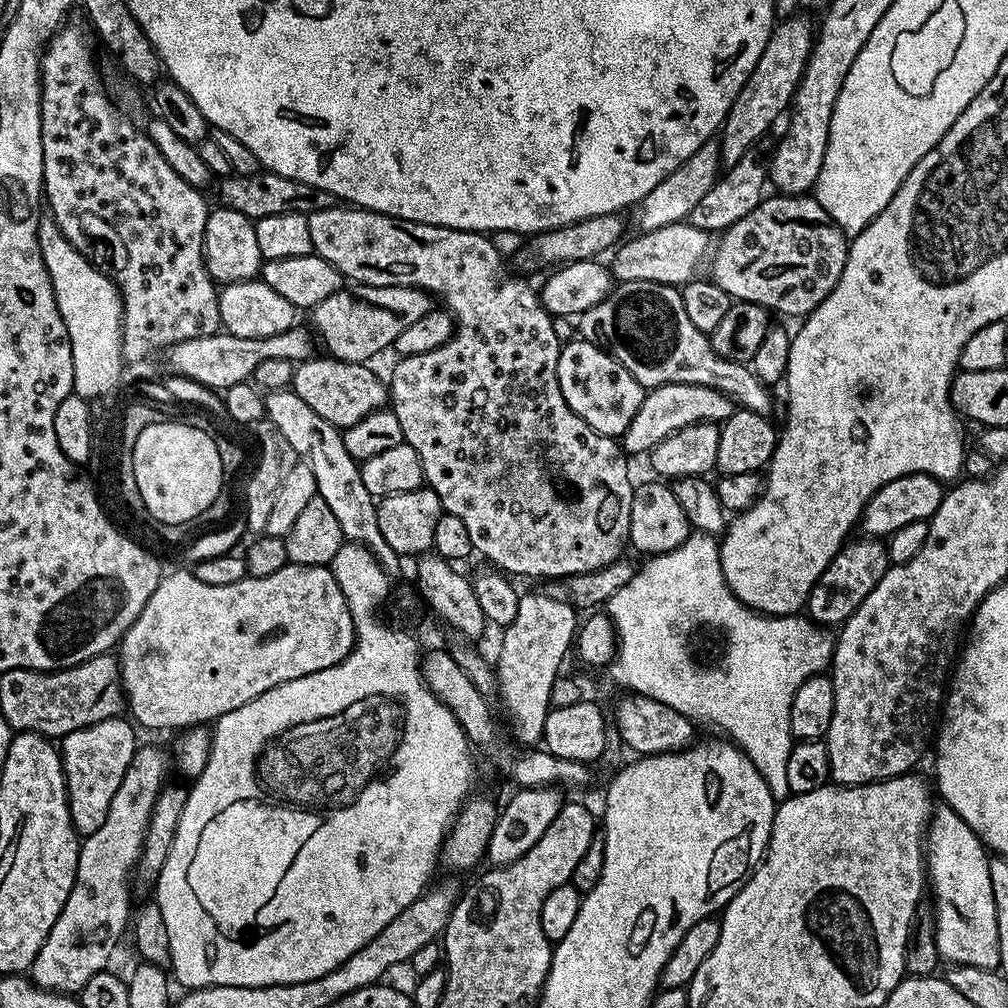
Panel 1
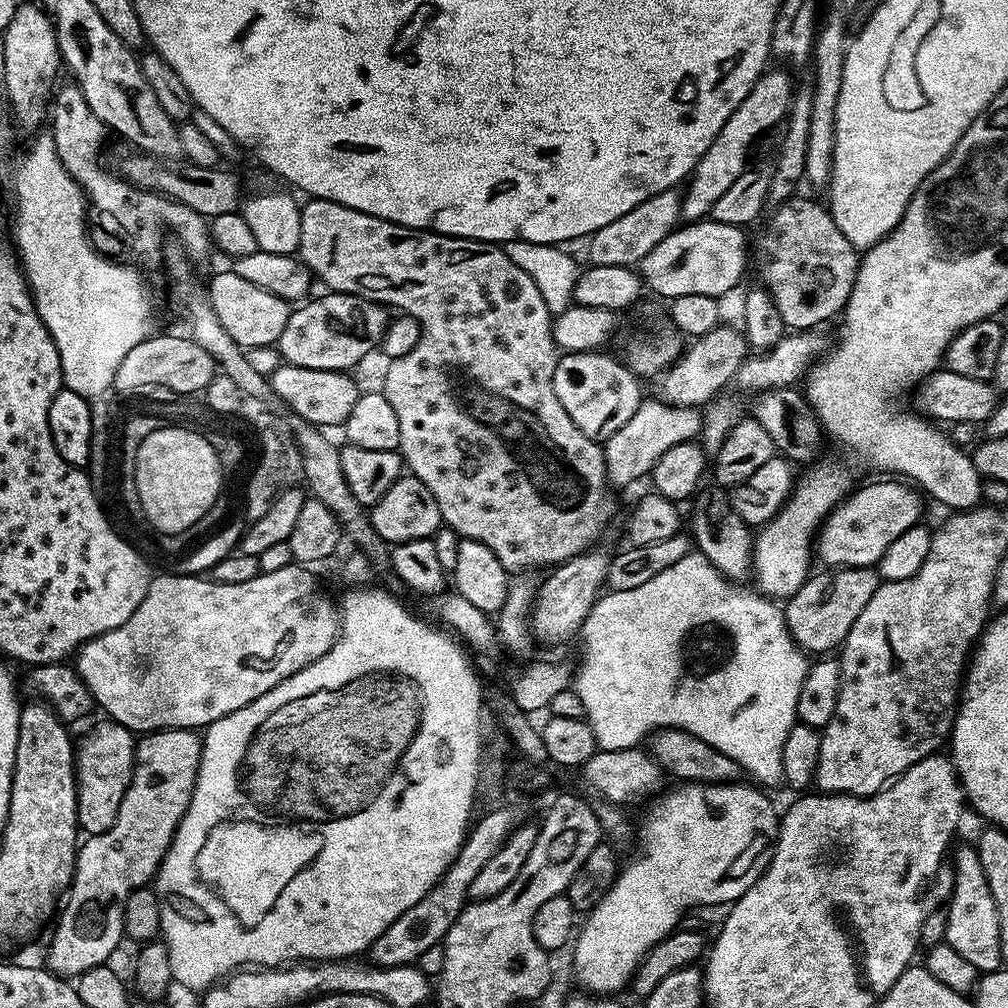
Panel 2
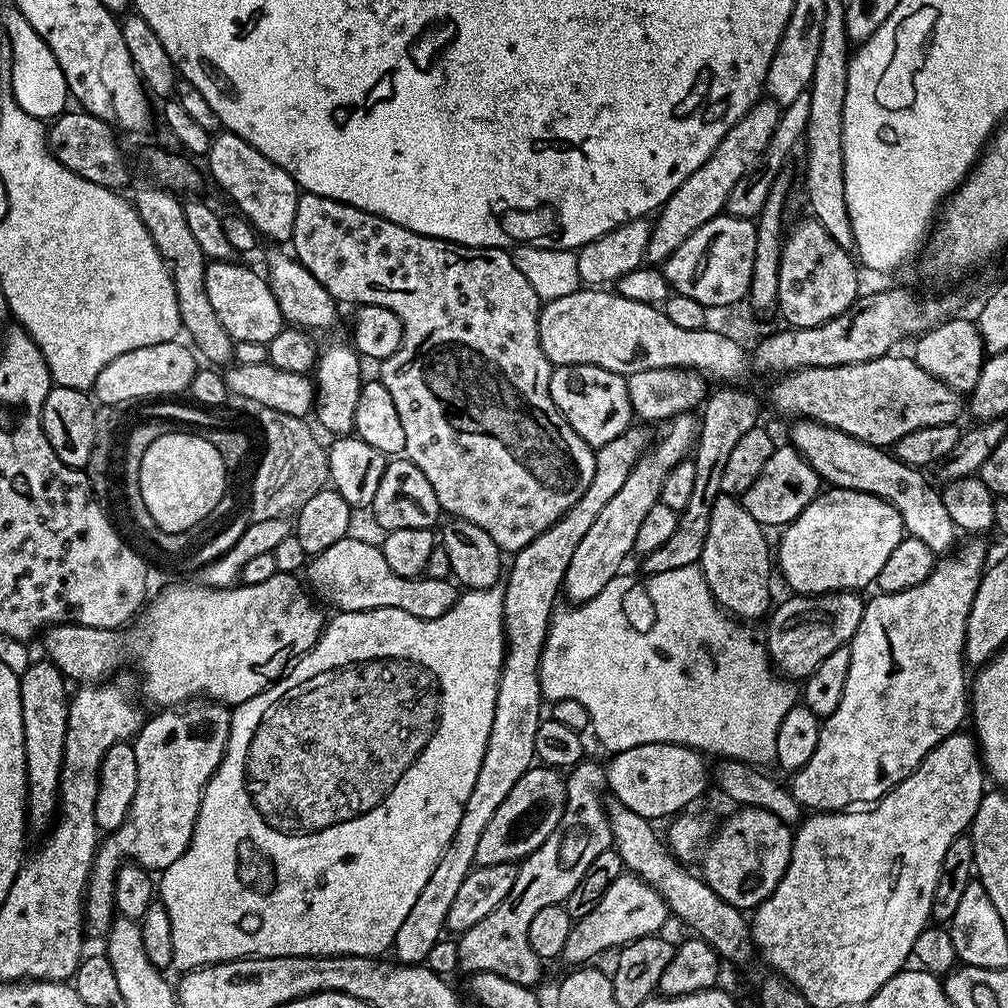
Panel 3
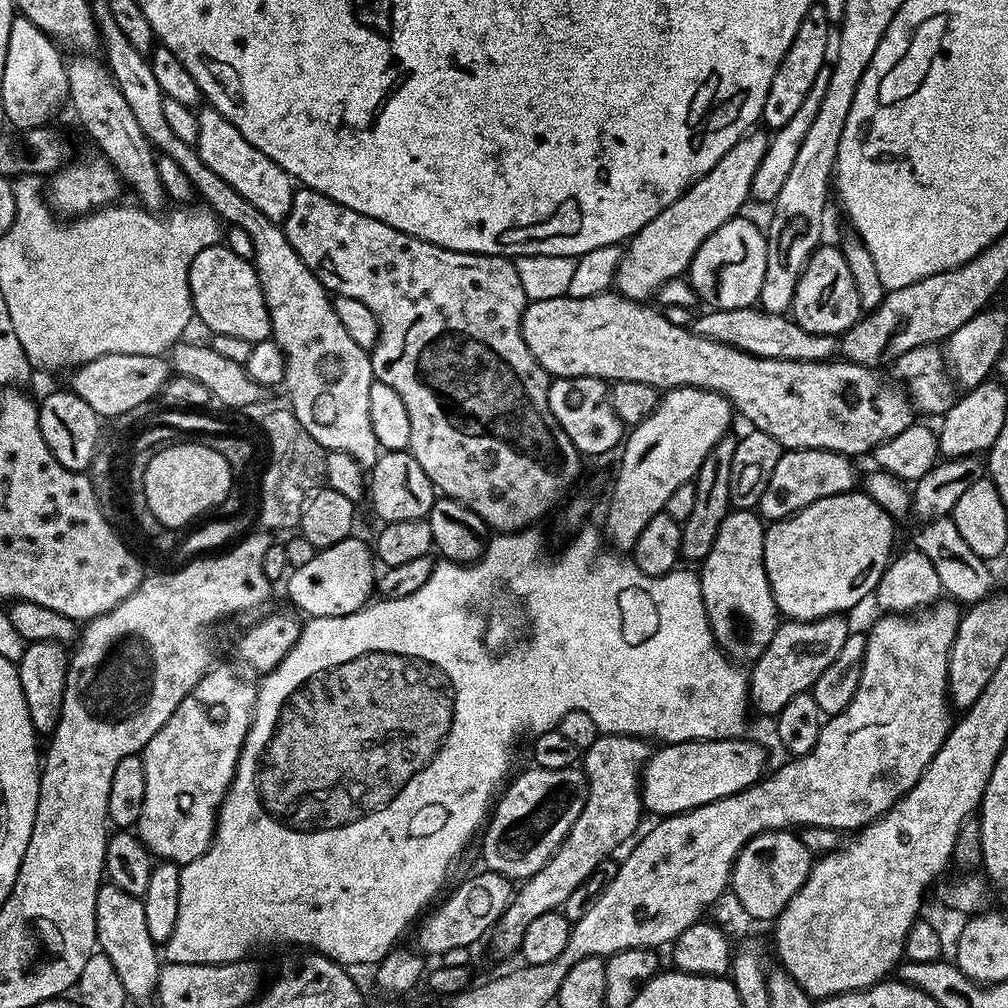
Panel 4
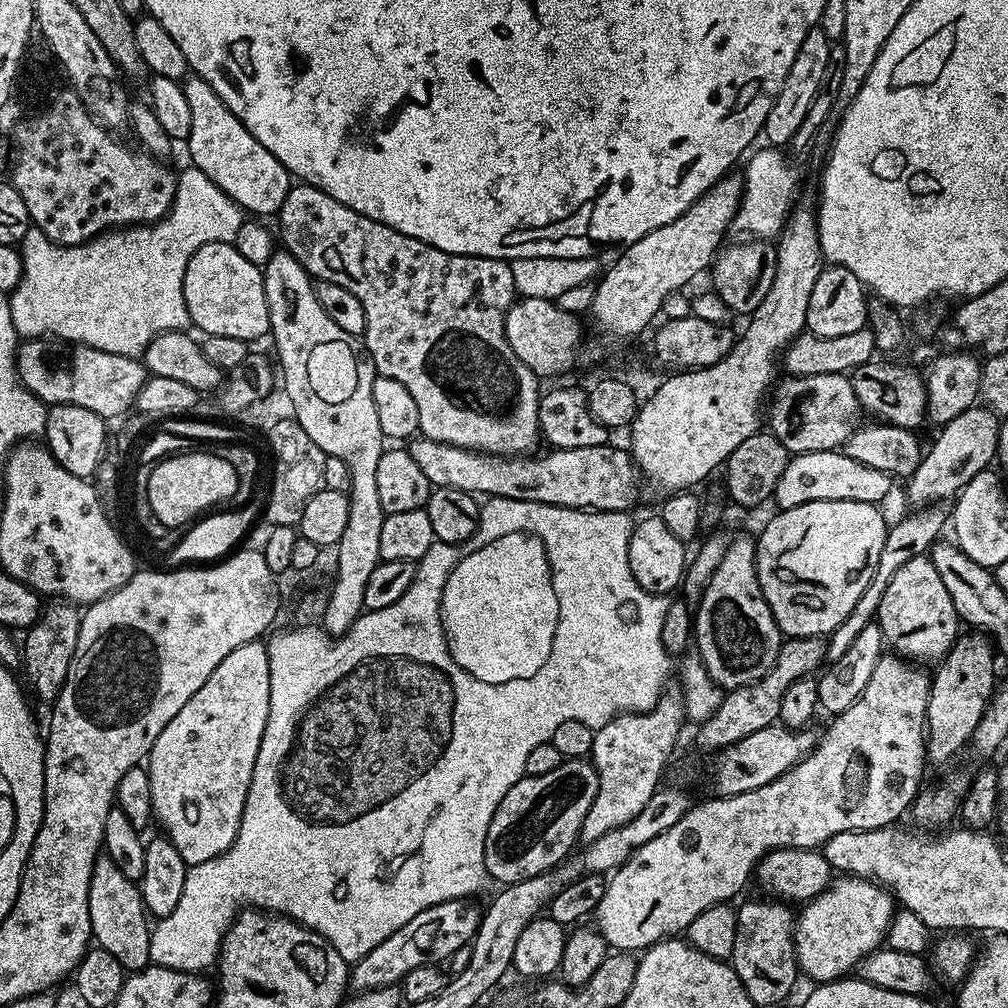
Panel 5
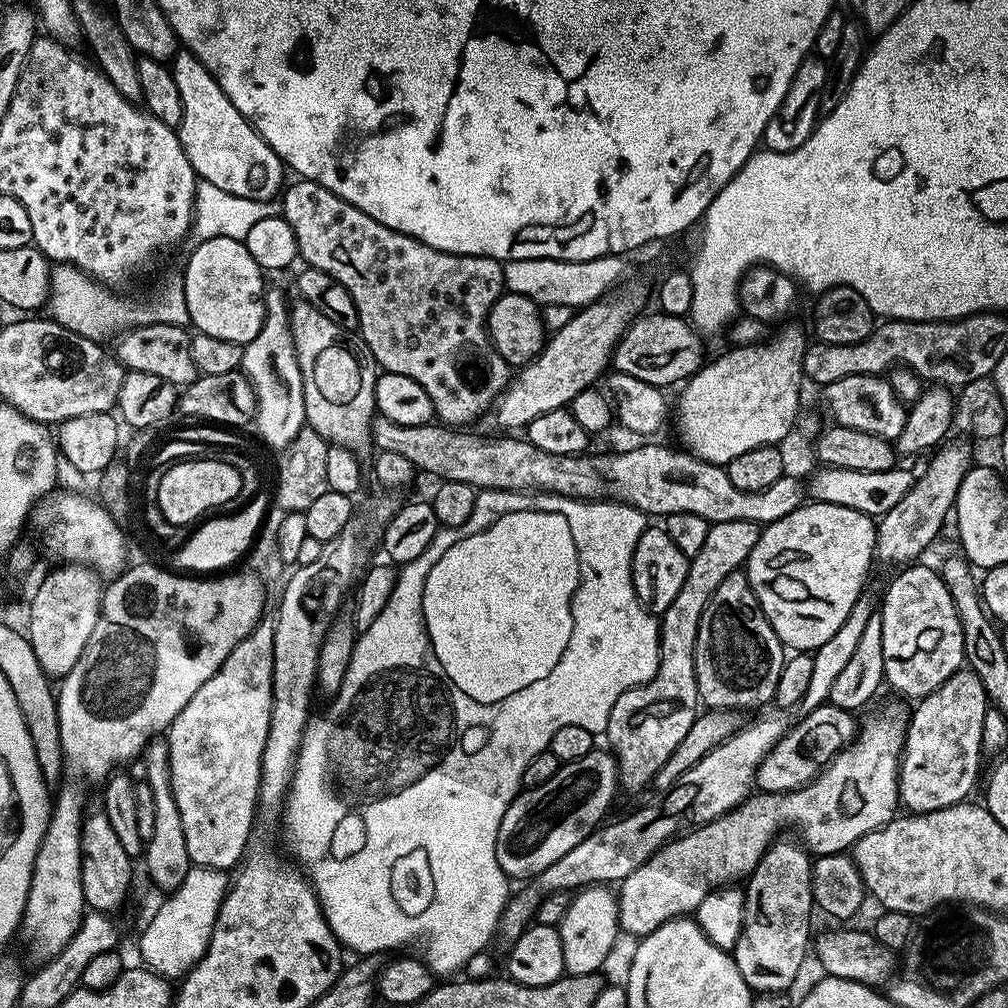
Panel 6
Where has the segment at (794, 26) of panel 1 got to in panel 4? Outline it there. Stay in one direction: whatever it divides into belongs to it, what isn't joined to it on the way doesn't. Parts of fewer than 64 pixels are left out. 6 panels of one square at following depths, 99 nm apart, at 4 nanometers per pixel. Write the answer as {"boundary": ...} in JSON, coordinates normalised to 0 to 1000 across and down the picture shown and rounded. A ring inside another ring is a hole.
{"boundary":[[[747,129],[741,135],[724,145],[716,157],[702,172],[691,179],[676,192],[672,198],[665,200],[653,216],[645,216],[637,228],[633,228],[622,239],[615,251],[609,286],[623,298],[642,299],[650,295],[651,288],[665,277],[678,275],[683,269],[692,244],[729,214],[735,213],[738,201],[743,201],[748,181],[748,169],[762,148],[763,132],[758,129]]]}

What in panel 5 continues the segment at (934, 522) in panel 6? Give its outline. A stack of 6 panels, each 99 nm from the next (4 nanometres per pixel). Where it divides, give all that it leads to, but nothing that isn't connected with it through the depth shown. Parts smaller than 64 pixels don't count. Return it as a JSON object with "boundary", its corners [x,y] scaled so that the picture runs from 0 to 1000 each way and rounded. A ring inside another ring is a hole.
{"boundary":[[[975,403],[959,405],[950,415],[932,426],[925,445],[918,447],[913,454],[911,466],[900,473],[901,496],[905,502],[925,502],[937,495],[947,493],[966,474],[966,470],[977,467],[980,460],[989,455],[988,443],[992,434],[992,417],[988,410]]]}

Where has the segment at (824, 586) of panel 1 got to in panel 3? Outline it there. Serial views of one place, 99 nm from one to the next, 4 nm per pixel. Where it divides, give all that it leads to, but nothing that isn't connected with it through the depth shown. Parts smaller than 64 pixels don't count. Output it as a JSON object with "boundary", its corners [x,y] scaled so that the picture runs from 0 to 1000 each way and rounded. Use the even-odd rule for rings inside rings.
{"boundary":[[[852,586],[820,587],[817,591],[786,589],[783,595],[776,596],[774,600],[771,598],[760,615],[762,654],[769,666],[775,672],[797,676],[812,665],[812,657],[827,649],[827,645],[838,642],[851,625],[851,617],[855,617],[859,595],[853,591],[856,590]]]}

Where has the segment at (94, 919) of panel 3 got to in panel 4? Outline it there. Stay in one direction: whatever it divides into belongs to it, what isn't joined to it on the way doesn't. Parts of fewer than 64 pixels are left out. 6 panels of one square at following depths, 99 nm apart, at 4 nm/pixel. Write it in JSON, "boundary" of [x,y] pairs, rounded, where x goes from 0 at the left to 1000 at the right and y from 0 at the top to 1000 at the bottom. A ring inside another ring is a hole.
{"boundary":[[[213,660],[197,675],[196,681],[181,692],[177,704],[169,708],[161,724],[157,724],[157,728],[153,728],[143,741],[141,753],[145,764],[145,792],[141,796],[141,808],[134,824],[152,850],[182,859],[204,847],[210,838],[218,797],[222,795],[234,767],[238,745],[250,715],[250,703],[254,701],[255,686],[253,678],[242,675],[228,662]]]}

